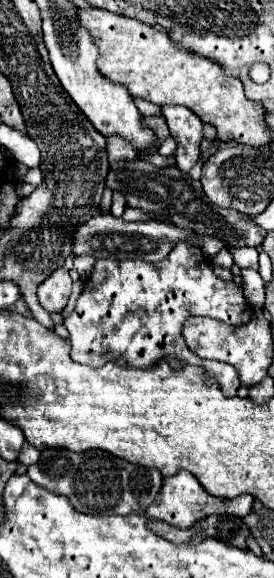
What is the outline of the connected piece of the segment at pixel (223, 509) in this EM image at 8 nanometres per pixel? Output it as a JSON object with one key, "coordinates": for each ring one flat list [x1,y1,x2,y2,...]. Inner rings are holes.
{"coordinates":[[182,470,176,476,170,476,170,478,164,480,164,488,160,490,160,502,148,506,146,508,146,516,154,518,154,520,168,522,168,524,178,526,178,528,190,528,190,526,196,524,196,520,202,520,204,516,212,516,212,514,216,514,216,516,218,514,228,514,228,516,244,518,244,516,250,514,252,504,254,504,254,498,250,494,242,494,242,496,232,498,232,500,210,496,190,472]]}

